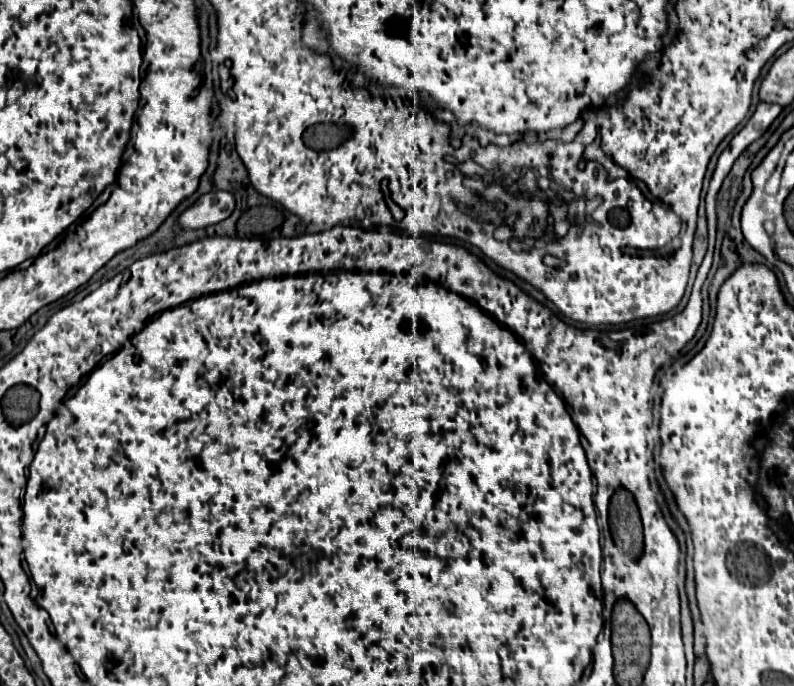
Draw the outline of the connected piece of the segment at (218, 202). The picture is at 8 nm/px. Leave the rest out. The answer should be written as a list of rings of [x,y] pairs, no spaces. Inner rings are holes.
[[[210,191],[202,195],[192,207],[188,207],[178,223],[182,229],[204,229],[208,225],[220,223],[232,215],[236,199],[228,191]]]

